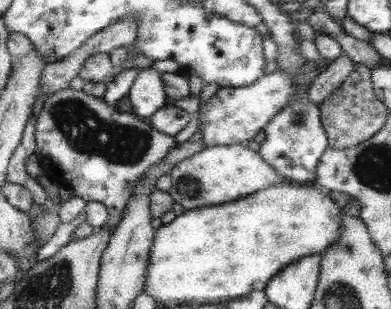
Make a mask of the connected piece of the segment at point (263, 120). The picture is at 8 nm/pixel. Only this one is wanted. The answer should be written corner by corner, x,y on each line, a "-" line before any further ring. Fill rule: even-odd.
285,71
265,74
251,86
220,87
209,101
199,106
200,140
205,143
205,148
243,144
254,140
255,136
261,130
264,131
264,128
277,116
278,112
291,104
291,100
295,98
295,90
295,77

